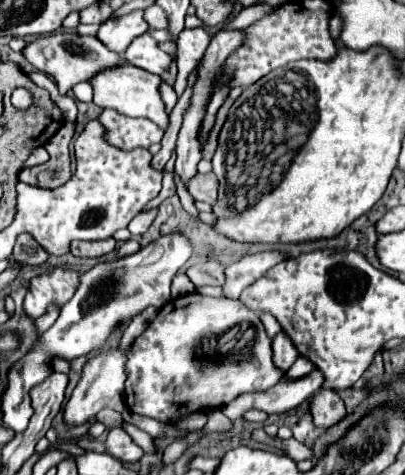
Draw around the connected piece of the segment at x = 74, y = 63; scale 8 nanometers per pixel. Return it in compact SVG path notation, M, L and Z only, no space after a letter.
M55 32L51 36L37 36L23 48L21 54L37 70L53 76L61 92L69 92L75 84L89 80L97 72L125 62L123 56L107 50L95 36L77 36L75 32Z

